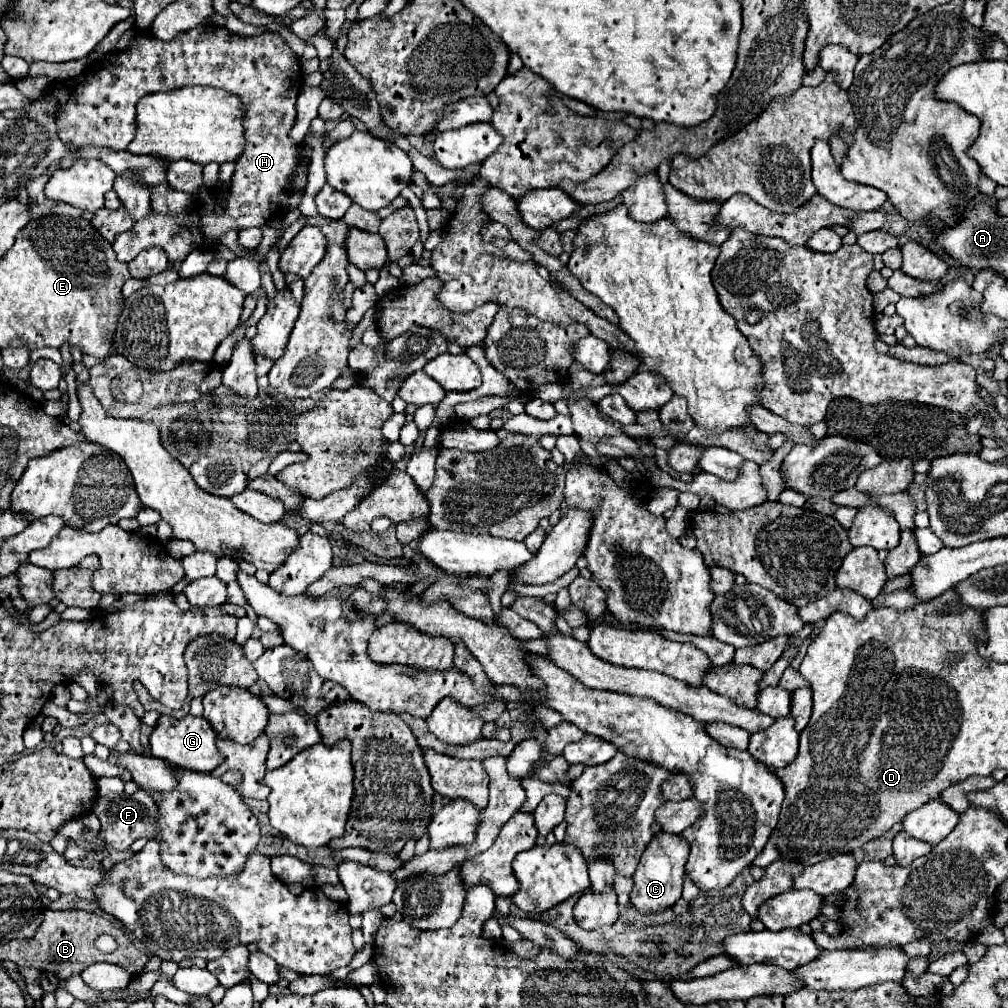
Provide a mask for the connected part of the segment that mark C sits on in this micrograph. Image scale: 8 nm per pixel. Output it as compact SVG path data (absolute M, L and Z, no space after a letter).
M658 833L654 841L646 847L646 851L640 857L640 863L634 873L634 889L630 893L630 903L640 911L640 913L660 913L670 907L680 899L682 895L682 883L684 883L684 865L688 861L690 847L686 841L682 841L678 835L668 835L668 833Z

